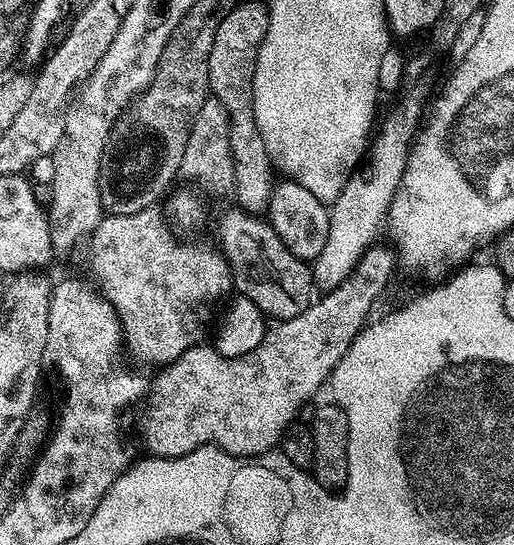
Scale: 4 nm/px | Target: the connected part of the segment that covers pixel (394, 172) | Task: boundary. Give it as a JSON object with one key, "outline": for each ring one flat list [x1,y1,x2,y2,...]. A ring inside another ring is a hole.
{"outline":[[413,90,407,93,388,112,377,134,374,133,362,159,361,171,357,175,354,173,342,185,340,196,331,203,327,240,311,266,318,291,326,292,335,289,355,268,361,254,374,245,378,239,377,233,380,230,382,233,389,217,391,200,399,188,399,180,406,168,409,147,422,123,424,110,420,92]]}

